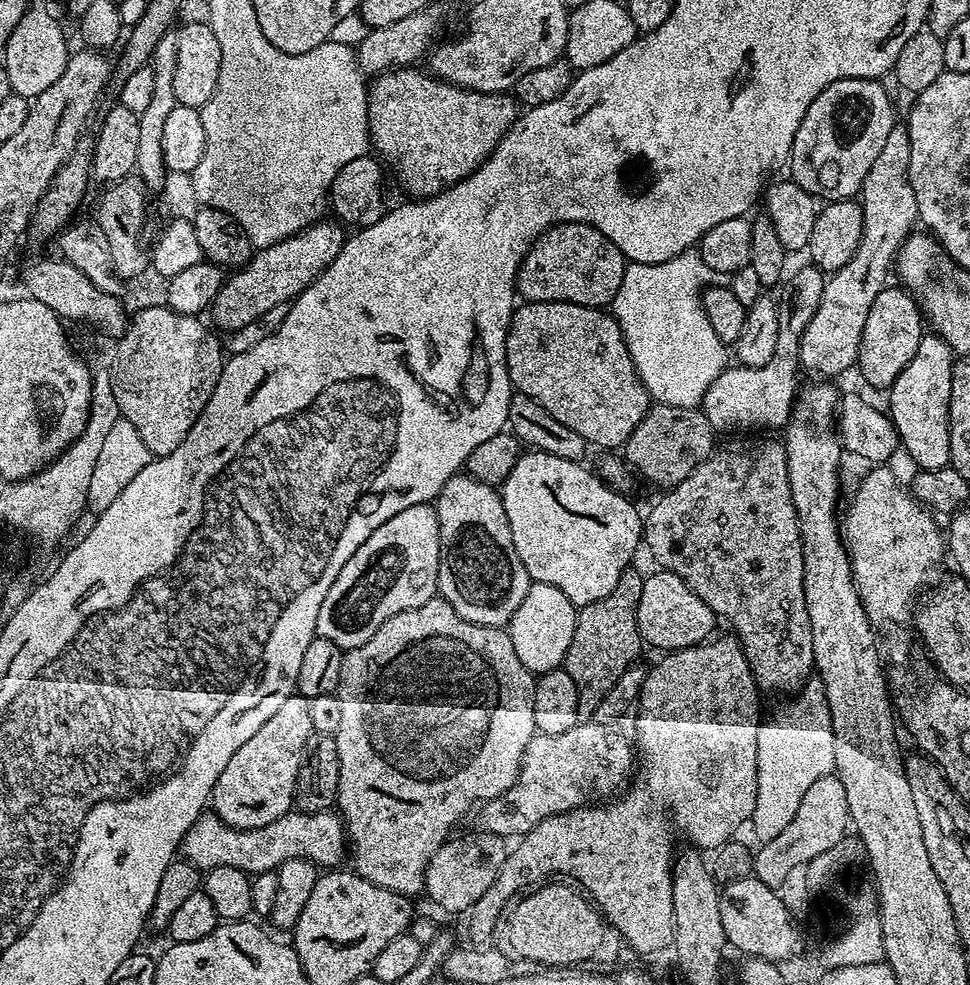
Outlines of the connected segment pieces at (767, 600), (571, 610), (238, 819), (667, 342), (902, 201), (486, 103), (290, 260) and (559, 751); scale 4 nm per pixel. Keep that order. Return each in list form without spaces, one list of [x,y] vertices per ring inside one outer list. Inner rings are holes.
[[[779,439],[776,440],[732,440],[725,448],[717,447],[712,455],[706,458],[682,482],[667,489],[664,496],[653,506],[642,520],[642,544],[652,555],[654,565],[673,572],[686,584],[707,606],[733,628],[735,639],[739,640],[746,662],[754,674],[761,693],[788,692],[795,694],[803,688],[804,683],[813,675],[814,638],[810,634],[810,614],[806,614],[806,590],[804,589],[804,555],[798,514],[794,510],[794,498],[790,498],[790,470],[786,462],[786,450]]]
[[[535,582],[529,586],[526,598],[522,598],[522,606],[514,610],[506,625],[510,642],[514,642],[514,650],[518,650],[518,659],[526,670],[539,674],[563,665],[566,650],[570,650],[570,638],[574,638],[577,611],[577,605],[572,604],[558,586]]]
[[[294,694],[286,698],[281,708],[243,746],[238,746],[226,770],[218,774],[210,801],[211,811],[232,828],[270,826],[270,822],[293,811],[300,763],[306,742],[313,734],[308,697]]]
[[[689,250],[670,258],[670,262],[657,264],[629,263],[622,274],[622,286],[612,299],[610,311],[616,317],[624,335],[630,358],[636,367],[638,378],[644,384],[649,397],[657,404],[695,408],[703,402],[711,384],[726,368],[726,345],[714,334],[710,319],[704,313],[702,290],[708,288],[714,274],[702,262],[699,251]]]
[[[897,126],[890,130],[890,138],[882,146],[878,158],[874,158],[874,166],[862,182],[858,193],[858,199],[862,206],[862,238],[858,242],[858,250],[854,250],[854,258],[842,266],[842,270],[831,273],[825,279],[821,301],[814,311],[814,316],[806,326],[802,334],[800,348],[800,368],[812,378],[836,378],[848,367],[856,364],[856,356],[860,352],[862,342],[862,330],[866,326],[866,314],[870,314],[870,306],[874,306],[874,298],[889,283],[888,272],[893,271],[896,256],[900,253],[900,247],[904,240],[912,234],[917,227],[916,199],[914,198],[914,186],[910,186],[910,138],[907,127]]]
[[[409,66],[406,68],[397,68],[394,72],[383,72],[381,76],[375,77],[375,79],[368,84],[368,134],[375,155],[379,157],[389,169],[392,167],[393,170],[396,171],[396,176],[400,179],[401,186],[409,192],[409,197],[427,198],[436,196],[439,192],[444,191],[446,187],[446,181],[444,181],[444,179],[446,179],[447,176],[452,176],[451,178],[463,177],[466,170],[476,169],[479,164],[484,163],[484,161],[488,159],[490,153],[499,146],[500,139],[503,138],[509,128],[516,123],[518,119],[518,111],[516,112],[518,104],[511,95],[498,92],[475,92],[469,88],[460,88],[448,80],[441,80],[439,76],[433,76],[431,71],[423,70],[424,72],[419,72],[418,69],[419,67]]]
[[[324,223],[311,224],[295,236],[253,251],[251,260],[244,267],[235,269],[225,279],[222,290],[218,290],[218,298],[214,298],[210,309],[211,323],[224,334],[240,332],[246,326],[263,321],[267,312],[274,311],[279,304],[287,305],[302,290],[309,288],[330,262],[338,258],[338,250],[342,250],[346,239],[345,229],[339,223]]]
[[[581,722],[566,730],[566,734],[541,732],[532,736],[514,786],[479,805],[479,831],[519,838],[546,818],[621,795],[634,772],[634,748],[629,737],[627,740],[618,729],[610,724]]]

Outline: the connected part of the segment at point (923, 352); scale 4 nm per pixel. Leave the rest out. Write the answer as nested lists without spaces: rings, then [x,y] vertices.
[[[926,334],[918,342],[918,350],[914,350],[914,358],[906,362],[906,370],[898,374],[898,378],[886,392],[888,396],[886,411],[896,428],[899,447],[917,464],[915,467],[921,472],[942,470],[950,465],[950,382],[953,363],[952,347],[941,336]]]

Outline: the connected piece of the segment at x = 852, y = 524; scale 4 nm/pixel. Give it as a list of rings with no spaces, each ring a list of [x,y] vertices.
[[[876,466],[864,476],[864,481],[856,488],[856,493],[852,496],[852,501],[848,504],[848,509],[843,509],[842,512],[842,535],[844,538],[844,544],[848,547],[848,557],[852,559],[852,573],[854,574],[854,582],[856,583],[856,589],[860,595],[860,601],[862,606],[866,610],[869,620],[872,621],[873,625],[880,626],[880,624],[900,624],[903,620],[911,621],[914,616],[914,605],[917,603],[916,595],[920,592],[920,587],[928,580],[928,575],[936,568],[936,563],[940,559],[945,559],[946,556],[946,536],[940,528],[936,525],[937,517],[933,515],[929,509],[925,508],[924,505],[919,504],[916,499],[912,496],[911,491],[907,487],[904,488],[896,481],[894,473],[888,469],[888,466]]]

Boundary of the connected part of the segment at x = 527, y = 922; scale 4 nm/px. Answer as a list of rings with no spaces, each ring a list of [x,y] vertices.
[[[548,882],[506,906],[495,923],[491,947],[508,958],[538,962],[544,968],[572,968],[594,957],[604,944],[603,917],[581,891],[570,887]]]

